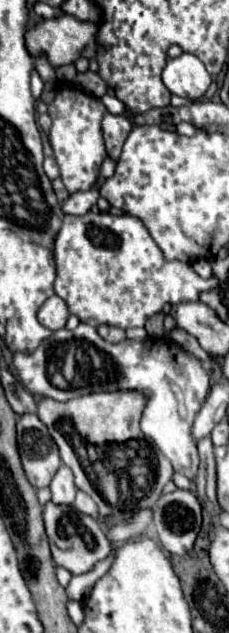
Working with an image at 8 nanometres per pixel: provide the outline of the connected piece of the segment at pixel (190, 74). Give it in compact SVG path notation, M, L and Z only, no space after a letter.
M183 53L175 59L167 59L163 69L163 83L173 95L197 101L211 85L211 75L195 55Z

